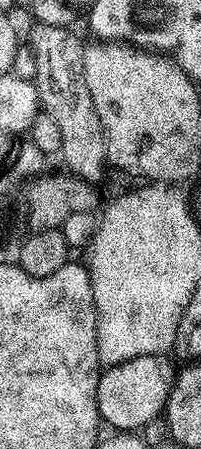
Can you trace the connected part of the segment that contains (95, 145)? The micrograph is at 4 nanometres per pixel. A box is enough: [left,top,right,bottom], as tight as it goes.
[27,22,107,183]

